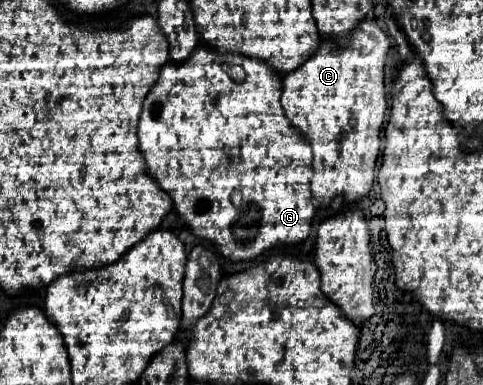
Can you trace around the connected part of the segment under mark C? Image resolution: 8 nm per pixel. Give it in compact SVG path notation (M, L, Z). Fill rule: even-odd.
M365 18L365 22L353 30L347 48L337 48L337 42L325 38L303 66L283 76L281 104L289 124L311 142L311 194L323 208L337 196L343 196L345 202L359 202L373 188L387 112L383 82L387 50L387 34L373 18Z

